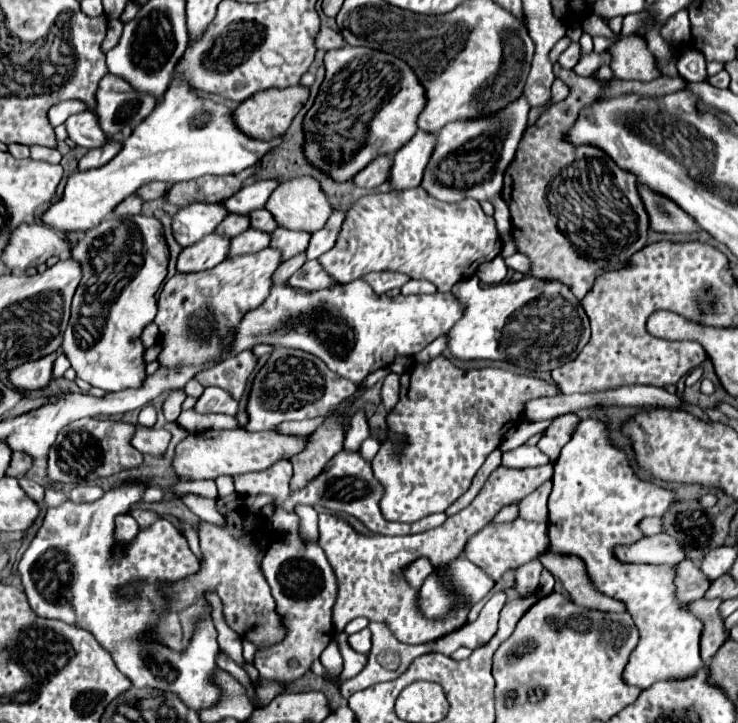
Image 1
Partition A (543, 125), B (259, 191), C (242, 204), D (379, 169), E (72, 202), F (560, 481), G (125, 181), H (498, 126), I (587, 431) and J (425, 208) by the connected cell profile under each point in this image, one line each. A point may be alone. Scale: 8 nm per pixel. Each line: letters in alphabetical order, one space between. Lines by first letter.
A
B C
D
E G
F I
H
J

